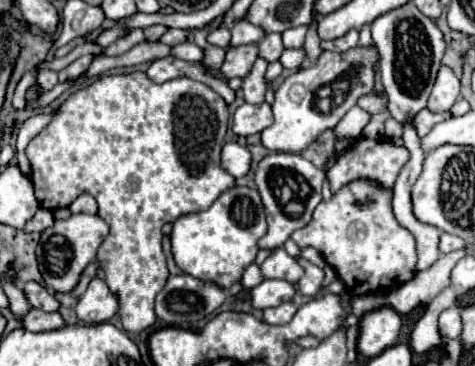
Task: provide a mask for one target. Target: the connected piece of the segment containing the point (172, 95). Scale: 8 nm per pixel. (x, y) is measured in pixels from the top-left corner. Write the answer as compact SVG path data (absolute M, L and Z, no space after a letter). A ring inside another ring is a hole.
M134 71L130 75L114 75L114 77L100 77L98 81L94 81L92 85L84 87L84 89L78 89L74 91L60 107L58 111L54 113L52 121L28 143L26 147L26 155L32 163L32 183L34 183L34 189L36 189L36 199L40 201L40 205L44 209L60 209L60 207L68 207L78 195L82 193L90 193L96 203L98 203L98 215L110 225L110 233L108 237L104 239L104 243L100 245L98 249L98 263L100 267L104 269L106 273L106 283L108 287L120 297L120 319L122 319L122 325L128 333L140 333L152 325L158 323L156 319L156 313L154 313L154 297L158 295L160 287L164 287L164 283L168 281L168 267L166 267L166 255L162 251L162 227L164 223L174 223L180 215L188 215L188 213L196 213L196 211L206 211L224 191L232 189L234 187L234 177L228 175L222 167L220 167L220 149L224 145L224 135L226 135L226 129L228 129L228 105L224 103L224 99L214 93L208 85L200 83L200 81L194 81L190 77L178 77L178 79L170 79L162 85L150 81L146 77L146 73L140 73L140 71ZM128 183L136 183L136 191L128 191L126 185Z

